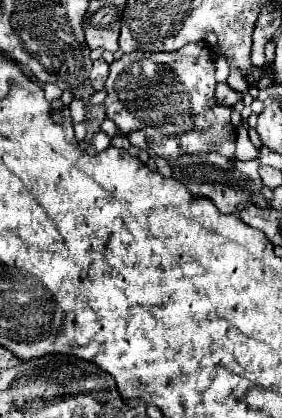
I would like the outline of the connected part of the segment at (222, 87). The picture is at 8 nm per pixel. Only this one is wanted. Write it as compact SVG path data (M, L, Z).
M217 83L217 89L215 89L215 99L221 103L221 105L235 105L237 101L243 99L243 95L235 89L231 89L227 83Z

